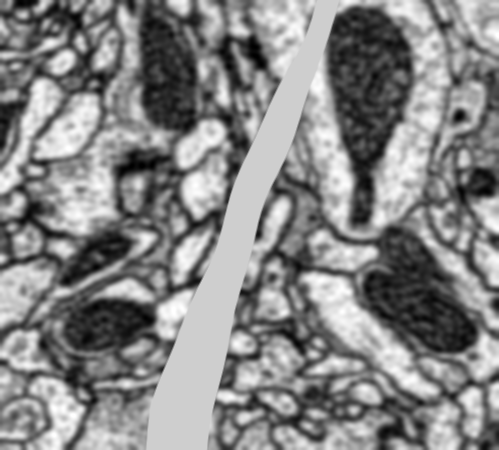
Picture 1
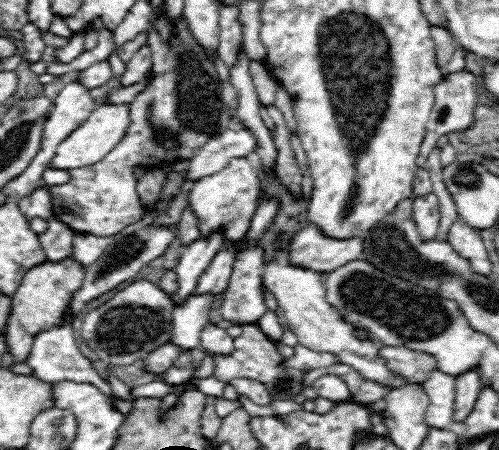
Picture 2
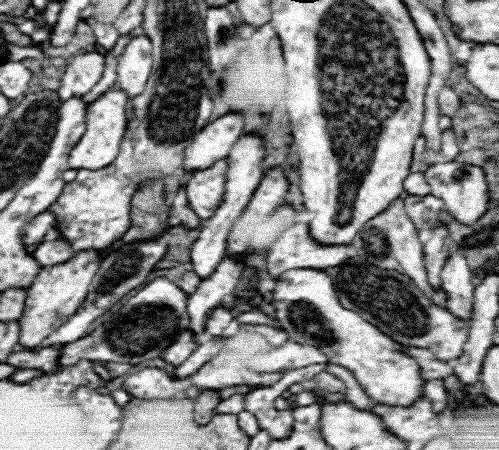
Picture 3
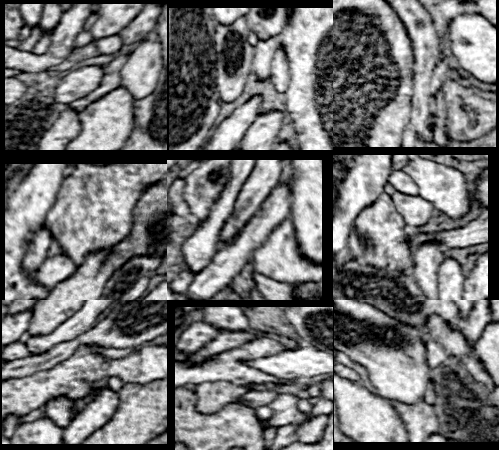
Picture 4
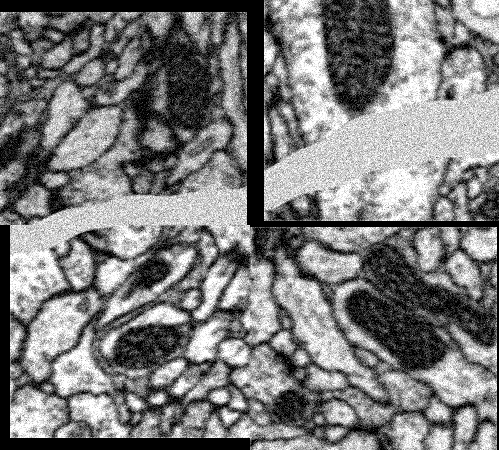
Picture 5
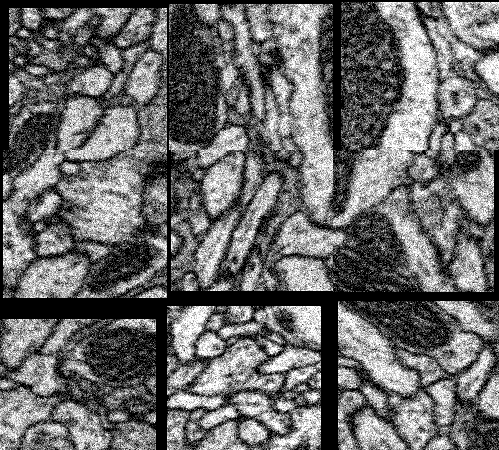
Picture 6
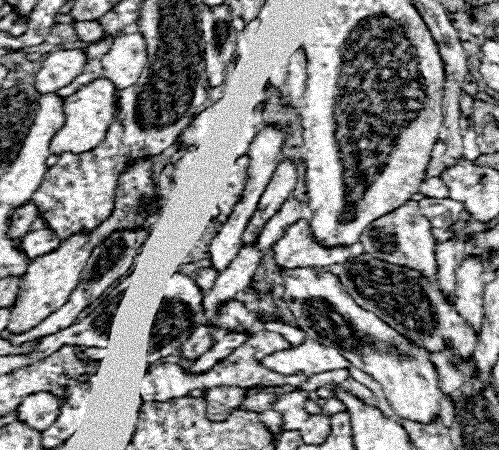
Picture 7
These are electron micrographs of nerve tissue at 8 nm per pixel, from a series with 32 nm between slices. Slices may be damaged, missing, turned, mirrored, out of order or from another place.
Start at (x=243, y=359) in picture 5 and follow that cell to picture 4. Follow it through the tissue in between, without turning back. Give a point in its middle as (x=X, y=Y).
(x=229, y=316)

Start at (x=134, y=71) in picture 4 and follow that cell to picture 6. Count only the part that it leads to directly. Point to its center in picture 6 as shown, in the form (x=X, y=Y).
(x=142, y=84)

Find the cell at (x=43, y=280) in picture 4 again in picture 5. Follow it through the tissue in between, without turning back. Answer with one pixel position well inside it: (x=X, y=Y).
(x=79, y=268)

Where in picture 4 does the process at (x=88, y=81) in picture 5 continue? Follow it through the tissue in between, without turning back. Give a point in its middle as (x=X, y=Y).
(x=81, y=82)

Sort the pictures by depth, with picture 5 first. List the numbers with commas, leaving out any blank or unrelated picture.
5, 2, 1, 6, 3, 7, 4

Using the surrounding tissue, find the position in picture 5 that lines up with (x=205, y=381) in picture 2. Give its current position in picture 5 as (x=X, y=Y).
(x=213, y=388)

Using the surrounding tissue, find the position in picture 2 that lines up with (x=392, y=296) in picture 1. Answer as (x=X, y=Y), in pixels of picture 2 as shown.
(x=365, y=289)

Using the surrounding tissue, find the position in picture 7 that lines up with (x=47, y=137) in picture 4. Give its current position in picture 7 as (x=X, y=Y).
(x=31, y=131)

